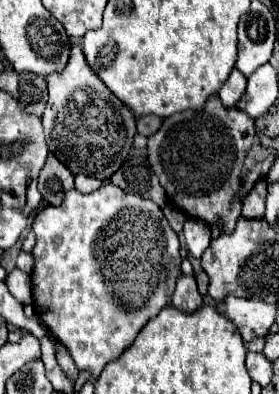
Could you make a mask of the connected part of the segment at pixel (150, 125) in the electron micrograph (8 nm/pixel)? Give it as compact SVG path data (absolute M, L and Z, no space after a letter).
M140 116L138 118L138 134L144 136L152 136L152 132L156 132L162 124L160 116Z

